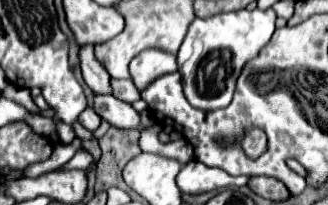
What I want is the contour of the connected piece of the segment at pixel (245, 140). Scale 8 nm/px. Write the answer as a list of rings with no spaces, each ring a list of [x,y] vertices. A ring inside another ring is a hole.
[[[250,128],[240,138],[240,146],[246,152],[246,156],[258,158],[258,156],[262,156],[266,152],[266,134],[262,130],[258,130],[258,128]]]

